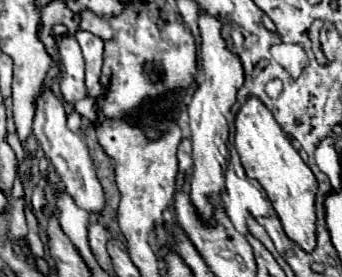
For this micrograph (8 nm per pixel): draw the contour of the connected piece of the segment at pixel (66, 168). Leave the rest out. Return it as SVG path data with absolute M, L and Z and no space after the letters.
M45 88L37 98L33 136L37 138L45 156L51 160L55 172L61 176L61 180L65 184L65 192L69 196L73 196L75 204L87 212L101 212L105 206L105 200L103 200L103 188L95 176L95 166L91 162L91 156L87 152L83 138L67 128L63 98L59 94L55 94L53 88Z

